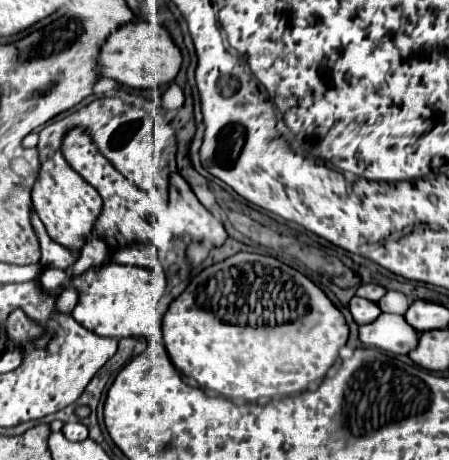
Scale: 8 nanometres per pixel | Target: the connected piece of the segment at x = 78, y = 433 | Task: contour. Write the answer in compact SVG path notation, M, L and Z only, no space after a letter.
M66 422L62 428L62 434L72 442L80 442L88 438L88 428L82 422Z

